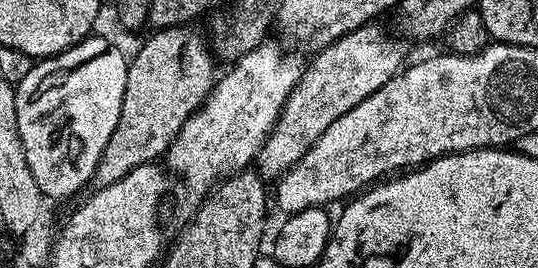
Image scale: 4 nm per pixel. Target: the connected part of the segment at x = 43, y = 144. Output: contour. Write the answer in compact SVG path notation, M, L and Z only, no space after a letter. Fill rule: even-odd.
M97 34L80 39L76 45L58 55L34 62L27 77L16 84L19 137L23 137L27 165L31 165L35 182L50 201L69 199L76 191L90 186L95 165L99 165L99 157L119 121L119 109L123 109L129 59L111 40Z

